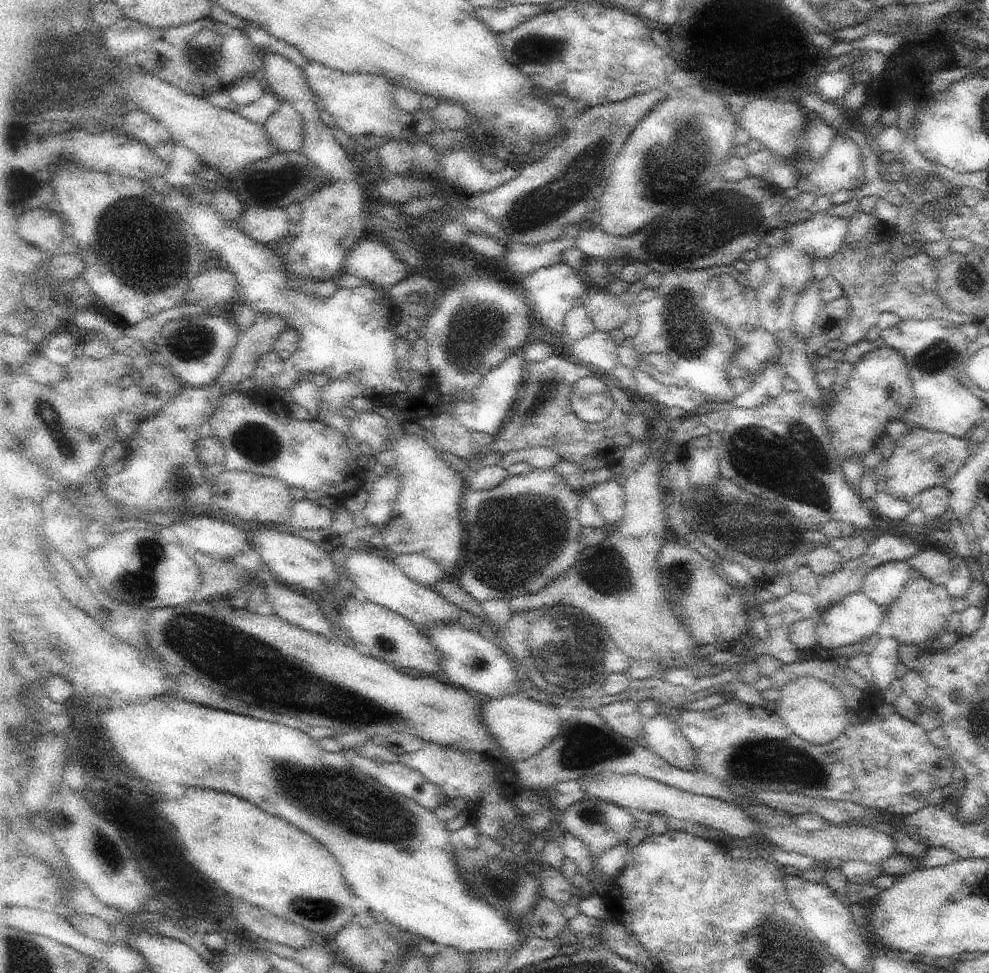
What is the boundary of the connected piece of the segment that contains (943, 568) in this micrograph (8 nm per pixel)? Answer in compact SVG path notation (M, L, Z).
M928 548L920 551L914 558L908 561L911 569L924 574L932 582L946 587L952 577L952 554L948 551L940 552L936 548Z

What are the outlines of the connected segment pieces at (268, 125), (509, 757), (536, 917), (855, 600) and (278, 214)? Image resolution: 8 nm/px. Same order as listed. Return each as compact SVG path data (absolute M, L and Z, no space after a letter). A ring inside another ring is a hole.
M282 100L278 110L264 123L264 130L279 151L290 154L301 151L305 140L304 126L304 118L298 110Z
M504 696L491 699L481 706L481 720L483 725L496 738L502 748L504 762L514 765L514 762L523 762L539 754L557 738L563 719L554 704L542 704L527 696Z
M543 897L532 912L529 923L531 935L548 940L559 938L569 922L562 912L551 899Z
M861 591L848 594L848 597L844 600L832 604L815 624L816 630L818 630L818 645L824 649L840 649L841 647L854 645L864 638L870 638L873 634L883 633L885 631L886 613L882 606L875 604Z
M256 206L245 210L240 228L250 239L270 246L270 242L280 242L288 236L290 223L286 210Z

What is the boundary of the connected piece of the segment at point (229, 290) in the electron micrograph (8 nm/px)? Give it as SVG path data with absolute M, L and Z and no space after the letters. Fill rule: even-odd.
M214 262L208 264L206 270L201 271L190 282L188 290L182 296L182 302L208 306L206 309L210 309L224 306L224 302L228 302L234 296L240 296L235 275L222 268L220 263Z

